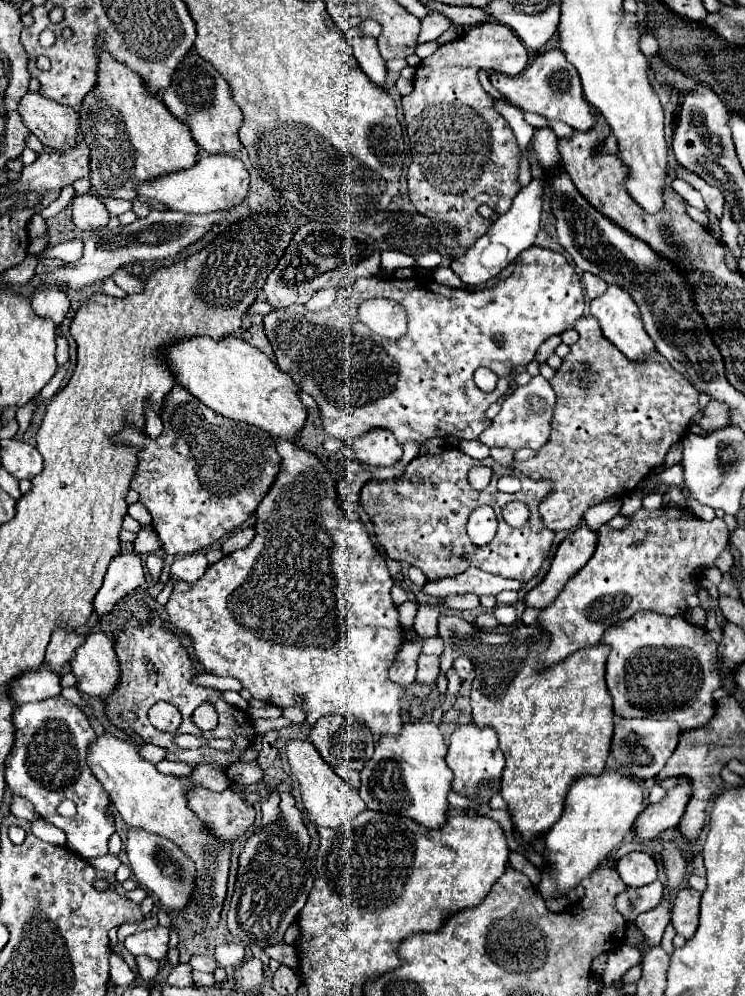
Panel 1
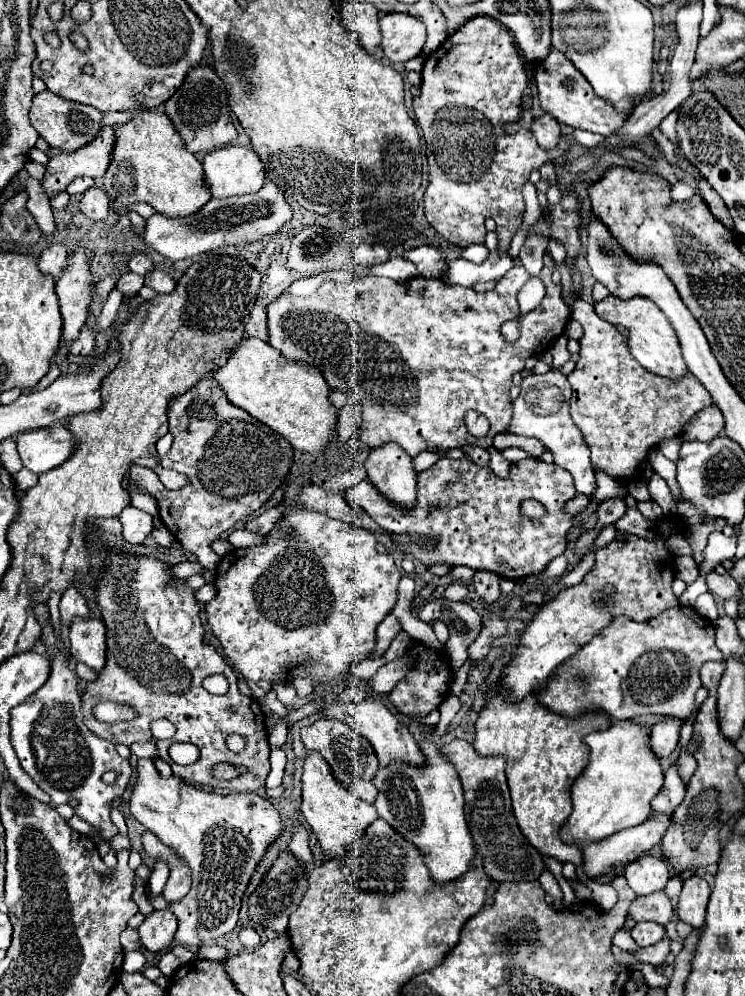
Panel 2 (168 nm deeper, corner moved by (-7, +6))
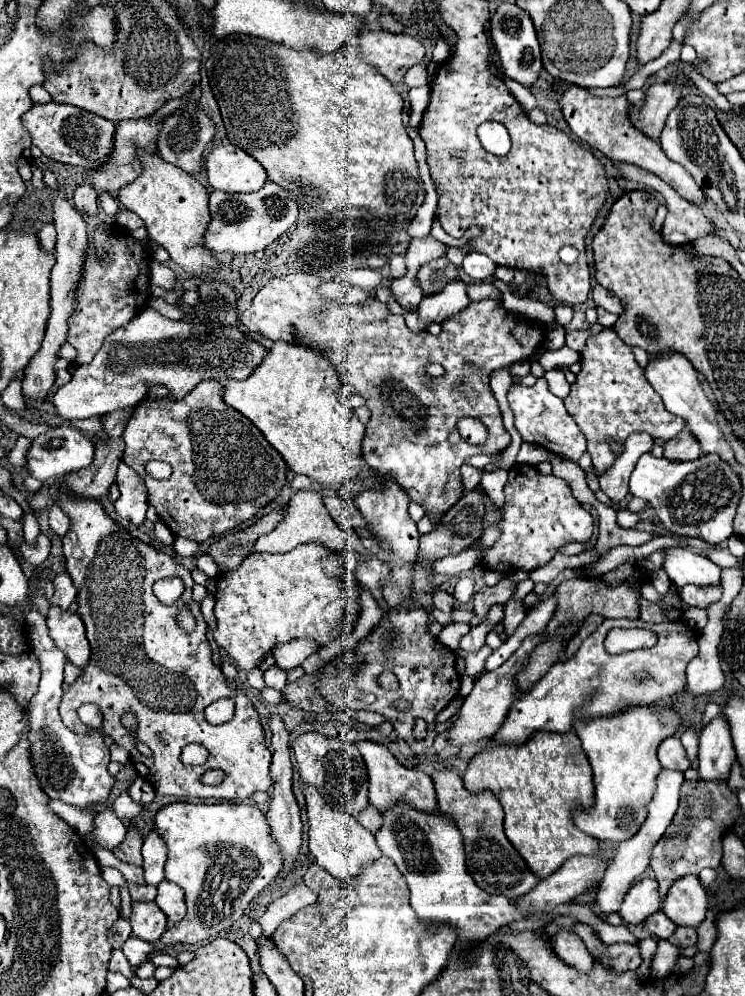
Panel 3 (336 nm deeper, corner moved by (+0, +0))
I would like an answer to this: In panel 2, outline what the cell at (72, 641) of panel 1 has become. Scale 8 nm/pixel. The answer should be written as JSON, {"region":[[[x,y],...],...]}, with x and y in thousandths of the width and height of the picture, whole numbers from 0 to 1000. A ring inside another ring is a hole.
{"region":[[[94,587],[81,601],[81,621],[86,628],[94,628],[99,619],[118,619],[118,607],[113,597],[99,587]]]}

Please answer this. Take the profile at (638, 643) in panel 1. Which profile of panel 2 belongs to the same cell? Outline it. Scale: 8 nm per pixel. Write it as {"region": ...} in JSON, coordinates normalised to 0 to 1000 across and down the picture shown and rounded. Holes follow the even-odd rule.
{"region":[[[910,607],[864,626],[832,617],[744,674],[722,704],[754,720],[811,714],[830,724],[870,716],[921,722],[932,716],[932,698],[942,690],[937,672],[948,664],[969,664],[969,656],[961,652],[956,626],[929,609]]]}

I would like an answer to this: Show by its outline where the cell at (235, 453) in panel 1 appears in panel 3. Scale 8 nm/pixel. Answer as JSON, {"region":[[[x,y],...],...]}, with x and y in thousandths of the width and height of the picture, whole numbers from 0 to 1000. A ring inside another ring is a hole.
{"region":[[[289,381],[270,383],[251,399],[232,403],[195,401],[181,409],[176,423],[165,435],[168,457],[165,463],[192,481],[200,505],[211,511],[211,517],[227,533],[238,539],[275,543],[286,537],[310,533],[321,525],[337,521],[350,509],[372,499],[372,495],[385,485],[385,465],[369,453],[353,435],[321,413],[299,405],[299,387]],[[203,461],[224,463],[232,469],[232,477],[221,483],[211,483],[195,475],[195,465]]]}

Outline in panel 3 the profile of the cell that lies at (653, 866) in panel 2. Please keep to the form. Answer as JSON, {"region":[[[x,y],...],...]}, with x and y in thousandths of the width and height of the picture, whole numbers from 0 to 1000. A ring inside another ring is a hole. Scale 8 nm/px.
{"region":[[[860,881],[847,889],[844,897],[834,907],[831,917],[842,927],[860,927],[885,913],[887,913],[887,905],[885,905],[882,885],[874,881]]]}

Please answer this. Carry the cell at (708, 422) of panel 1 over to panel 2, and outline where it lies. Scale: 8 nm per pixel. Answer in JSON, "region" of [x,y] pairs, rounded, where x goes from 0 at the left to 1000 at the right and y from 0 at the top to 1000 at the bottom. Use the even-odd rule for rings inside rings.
{"region":[[[953,407],[942,413],[937,413],[918,429],[915,429],[915,441],[918,443],[953,443],[964,439],[972,431],[972,419],[964,413],[964,409]]]}

